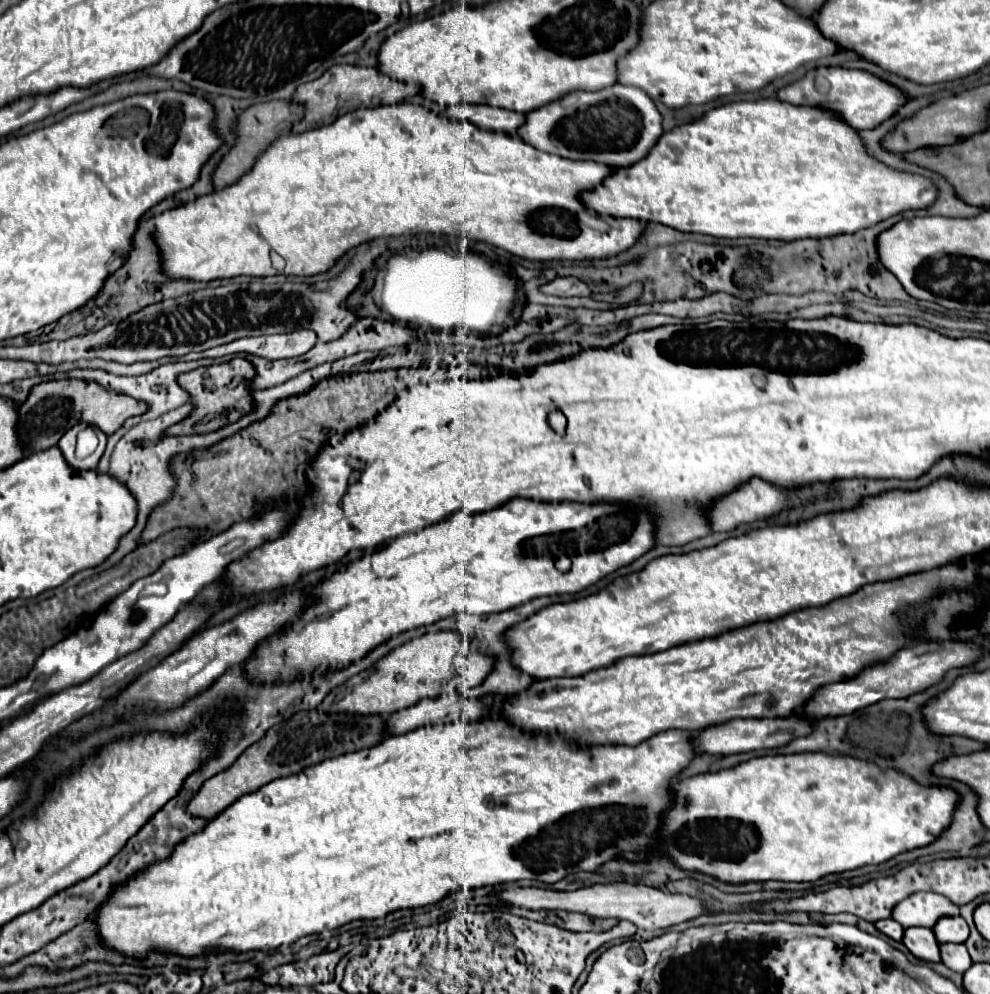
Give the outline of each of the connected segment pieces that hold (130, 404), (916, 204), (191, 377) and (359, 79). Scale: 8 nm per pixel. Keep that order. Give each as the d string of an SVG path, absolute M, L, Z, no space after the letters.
M51 380L31 388L27 400L19 406L19 420L17 420L17 438L23 446L25 456L47 450L57 446L59 438L75 424L87 422L103 430L105 434L113 434L127 418L139 416L147 410L145 402L133 400L123 394L113 394L97 386L95 382L81 382L81 380Z
M763 98L755 102L731 102L725 106L719 106L699 120L679 126L671 132L665 132L651 154L643 158L643 162L637 162L635 166L619 168L609 178L605 178L599 188L593 192L583 194L581 198L591 206L591 210L599 214L609 214L617 218L639 218L643 222L659 222L665 226L671 226L681 232L699 232L699 234L711 234L717 238L765 238L765 240L799 240L799 238L827 238L835 234L853 234L855 230L865 230L875 226L877 222L883 222L899 212L905 210L919 210L929 208L937 200L937 188L933 188L933 182L925 176L915 176L907 172L897 172L883 162L879 162L875 156L867 152L867 144L861 140L859 132L853 126L847 126L841 114L825 108L811 108L811 106L793 106L789 102Z
M233 358L225 364L215 366L203 366L191 372L185 372L179 376L179 386L183 390L187 388L187 394L193 404L193 412L183 420L167 428L167 434L179 436L179 434L205 434L211 430L217 430L229 422L239 420L243 414L251 412L253 402L249 398L249 380L255 376L255 370L251 362L243 358Z
M337 64L331 66L321 78L301 84L293 94L295 102L303 102L307 106L305 120L313 122L315 126L325 126L335 122L339 116L353 112L357 108L375 108L381 104L397 104L409 96L415 96L413 82L399 82L383 76L379 68L367 66L353 66L353 64Z

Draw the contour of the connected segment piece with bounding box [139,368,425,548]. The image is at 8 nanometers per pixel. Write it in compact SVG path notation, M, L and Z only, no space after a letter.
M401 368L331 376L317 382L303 394L275 402L267 418L253 422L251 426L209 446L207 450L193 450L193 470L183 456L177 454L171 458L171 474L177 480L175 494L163 506L157 506L151 512L151 518L147 518L147 526L139 536L139 544L147 544L159 538L163 532L175 528L197 528L199 536L187 546L191 548L193 544L227 530L227 526L233 526L235 522L249 520L255 514L257 502L271 502L279 496L293 498L303 494L307 486L305 480L299 478L299 470L311 462L319 446L335 434L345 434L363 422L369 422L375 414L359 414L359 406L389 406L397 394L397 380L403 380L403 376L423 376L423 372L425 368Z

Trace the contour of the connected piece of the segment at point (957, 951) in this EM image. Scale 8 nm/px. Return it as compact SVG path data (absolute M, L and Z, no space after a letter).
M949 942L949 944L941 944L939 950L941 950L941 962L953 972L963 974L973 964L969 954L967 954L965 944L951 944Z

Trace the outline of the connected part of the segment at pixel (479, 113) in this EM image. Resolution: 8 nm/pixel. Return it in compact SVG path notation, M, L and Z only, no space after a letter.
M457 104L447 108L445 116L453 116L455 120L471 120L481 128L501 130L507 134L515 134L515 130L519 130L519 126L523 126L525 122L525 114L489 104Z

